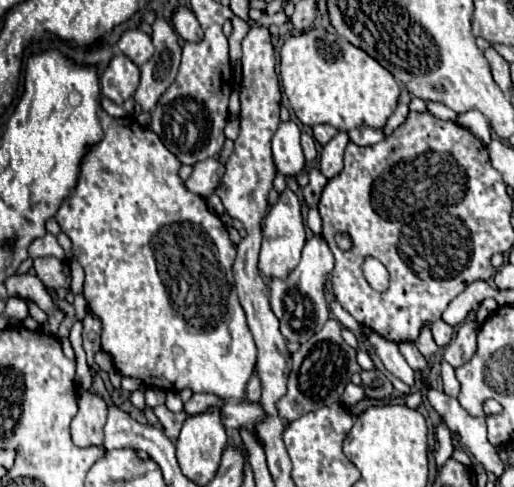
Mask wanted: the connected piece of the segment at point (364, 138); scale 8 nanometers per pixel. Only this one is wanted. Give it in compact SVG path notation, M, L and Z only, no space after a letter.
M362 124L358 128L352 128L348 134L350 140L358 146L372 146L384 138L384 128L366 128L366 124Z

